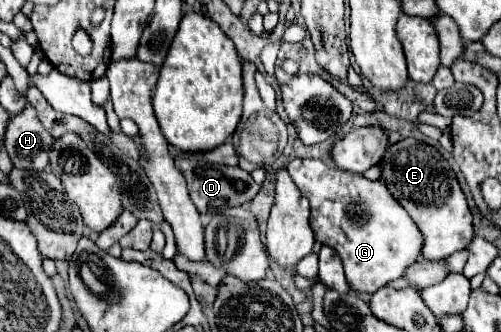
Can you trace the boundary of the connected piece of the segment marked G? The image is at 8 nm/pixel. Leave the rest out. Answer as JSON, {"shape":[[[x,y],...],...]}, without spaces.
{"shape":[[[294,159],[286,169],[302,195],[310,201],[316,239],[342,257],[352,291],[378,291],[390,281],[400,279],[422,255],[424,237],[418,225],[392,197],[384,181],[370,181],[364,175],[342,171],[320,159]]]}

